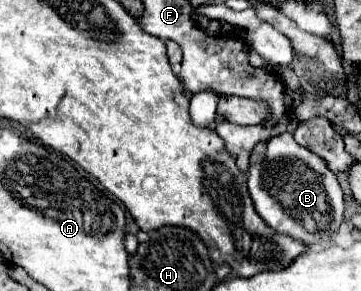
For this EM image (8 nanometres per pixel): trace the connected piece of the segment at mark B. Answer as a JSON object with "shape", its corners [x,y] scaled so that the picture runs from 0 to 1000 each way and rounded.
{"shape":[[[795,454],[740,488],[729,550],[690,564],[684,605],[712,735],[767,797],[873,838],[884,825],[911,825],[950,763],[956,694],[928,598],[906,577],[895,543],[828,502]]]}

